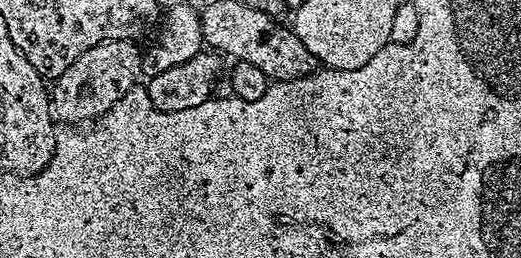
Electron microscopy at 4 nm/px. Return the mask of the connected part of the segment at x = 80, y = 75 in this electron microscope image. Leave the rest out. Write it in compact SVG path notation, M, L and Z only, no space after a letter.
M129 38L109 39L101 42L95 48L88 49L83 55L67 68L66 72L60 74L51 86L50 101L51 108L56 119L67 121L67 124L85 124L94 118L101 117L111 109L129 90L136 87L137 78L140 79L142 68L141 48L130 41Z

